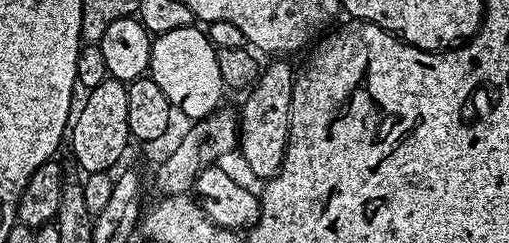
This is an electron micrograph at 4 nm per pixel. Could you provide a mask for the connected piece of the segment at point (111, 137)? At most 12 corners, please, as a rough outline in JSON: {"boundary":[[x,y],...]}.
{"boundary":[[127,84],[89,90],[68,143],[81,172],[111,170],[130,145]]}

